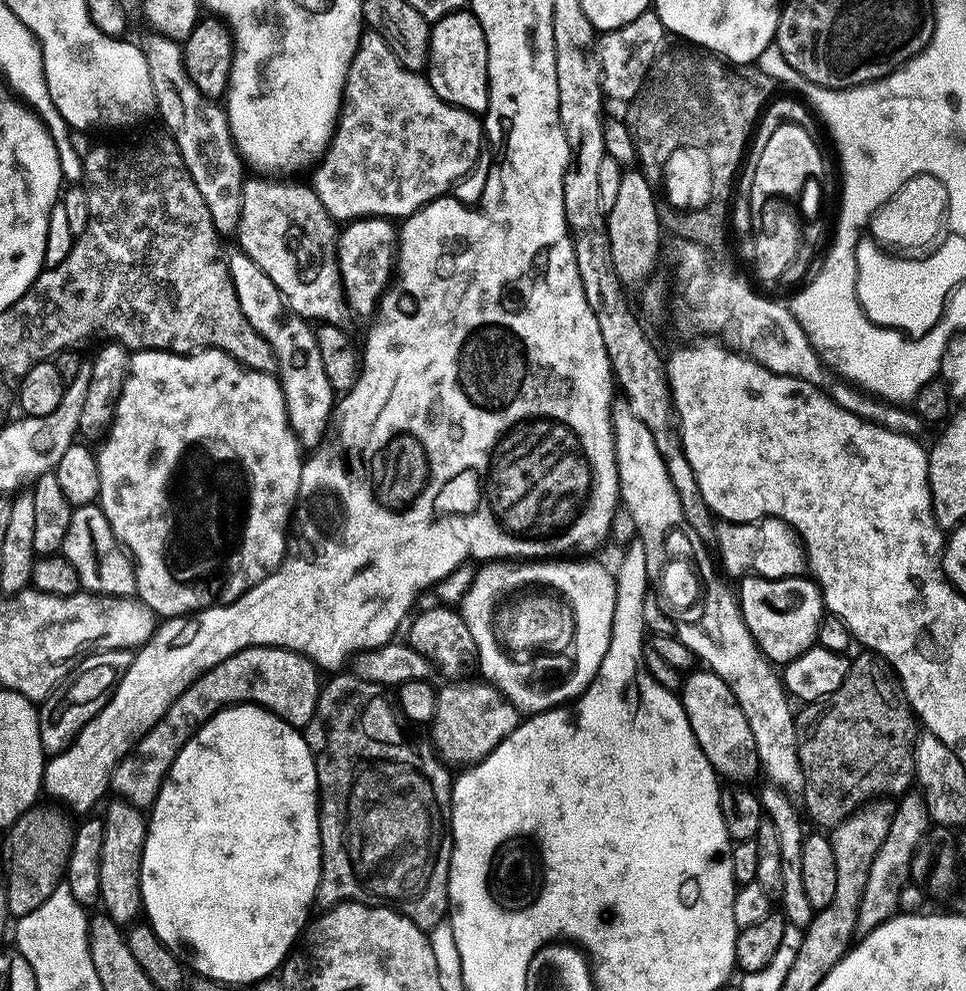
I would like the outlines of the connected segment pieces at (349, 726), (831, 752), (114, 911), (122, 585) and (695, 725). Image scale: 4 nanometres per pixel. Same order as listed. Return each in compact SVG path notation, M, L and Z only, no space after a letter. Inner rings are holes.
M344 674L333 675L336 677L329 684L327 681L321 687L314 714L307 726L302 729L302 738L308 743L309 753L316 763L316 786L320 806L320 881L316 891L316 900L319 903L324 903L324 906L355 902L357 904L383 906L392 908L395 912L401 912L408 902L416 902L426 892L426 888L430 886L432 874L436 870L436 864L438 864L436 862L438 860L438 848L436 848L438 822L436 822L436 816L441 811L440 804L436 802L431 782L412 765L416 756L412 753L411 746L404 741L403 734L400 733L401 721L398 719L389 697L388 700L384 697L385 689L379 684L371 684L351 674L340 675Z
M867 650L861 651L861 656L852 656L848 673L846 674L846 682L842 682L842 686L838 686L838 690L834 690L834 694L830 694L827 700L823 701L822 706L816 712L816 716L812 716L808 720L808 725L803 725L802 731L799 733L798 758L801 760L802 774L805 776L804 790L802 799L804 799L804 808L808 811L808 816L816 824L821 824L824 830L831 830L837 824L841 824L851 812L855 812L857 808L867 804L868 801L877 798L896 798L901 794L909 791L908 787L913 787L914 777L916 774L916 763L914 762L914 750L916 749L916 741L918 739L918 721L915 712L908 704L908 699L904 693L904 688L900 684L899 678L888 663L876 655L875 652Z
M119 798L113 801L113 804L102 813L104 838L100 867L100 904L103 911L116 924L128 926L137 919L135 916L139 912L141 915L142 912L140 867L142 866L142 850L148 837L148 821L141 809Z
M99 503L73 507L62 555L74 570L78 570L83 591L95 592L97 596L136 596L136 566L117 540L114 530L110 530L110 522Z
M693 670L683 677L682 687L678 693L678 699L684 707L684 716L690 718L690 730L692 738L698 742L700 755L708 759L708 766L715 772L721 781L732 786L748 786L753 782L755 776L761 775L761 766L758 756L758 747L755 745L754 737L750 732L750 725L742 712L742 707L735 700L730 687L722 682L722 678L715 676L711 670Z

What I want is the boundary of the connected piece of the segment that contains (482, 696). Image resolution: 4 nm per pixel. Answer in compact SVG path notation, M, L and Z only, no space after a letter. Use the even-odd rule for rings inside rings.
M448 682L436 694L430 731L437 754L448 764L475 766L483 762L522 723L522 713L499 689L488 682L472 683Z

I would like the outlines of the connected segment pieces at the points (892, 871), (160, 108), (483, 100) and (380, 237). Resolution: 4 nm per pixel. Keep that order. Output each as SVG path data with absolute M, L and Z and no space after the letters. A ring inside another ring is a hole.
M904 794L899 797L894 822L890 822L890 834L886 834L886 842L882 842L870 866L870 878L866 878L866 890L862 893L862 906L858 906L857 933L874 932L879 924L889 923L897 915L899 892L909 883L908 871L912 868L912 859L928 832L928 824L930 825L927 801L923 795L912 795Z
M148 34L148 37L142 40L142 47L146 66L150 66L150 82L154 82L156 112L164 119L163 127L168 135L174 138L174 142L182 154L182 162L186 162L186 170L190 170L190 178L194 178L194 186L198 186L198 191L206 201L206 207L210 209L210 218L214 218L216 229L221 234L235 233L240 226L240 215L243 208L242 190L246 179L246 173L244 173L246 161L240 151L236 149L235 142L232 141L227 111L217 101L207 100L202 94L202 90L198 90L198 86L194 86L194 82L190 82L190 74L186 74L184 65L184 50L177 41L165 36Z
M471 10L446 14L430 28L432 37L428 47L426 79L428 85L448 104L483 114L488 111L488 51L486 34Z
M368 218L357 224L345 223L339 233L336 254L340 262L340 276L349 307L355 315L357 312L360 316L371 317L393 279L398 232L392 224L393 221L388 218Z

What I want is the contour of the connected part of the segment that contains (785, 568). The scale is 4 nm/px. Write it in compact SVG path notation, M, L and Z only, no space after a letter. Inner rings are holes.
M765 518L748 524L720 522L716 525L714 545L720 551L720 564L733 578L765 576L771 580L785 580L787 576L804 576L806 553L796 531L781 520Z

